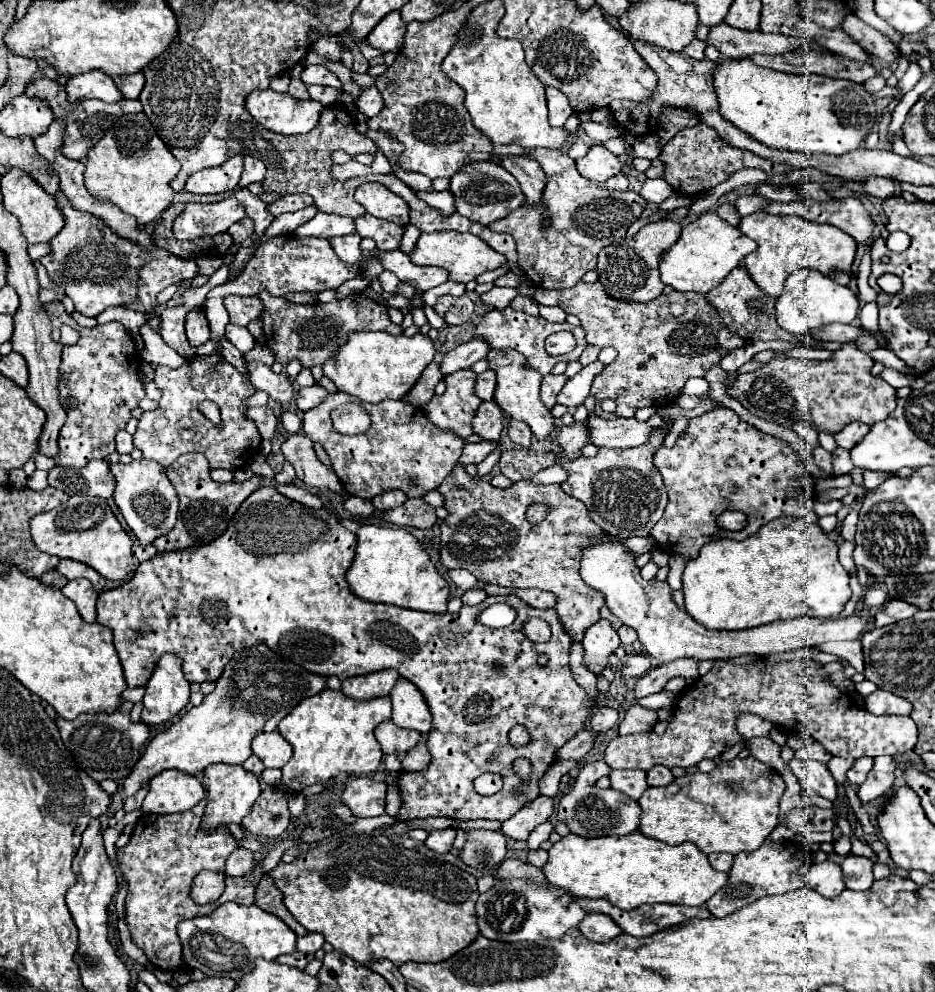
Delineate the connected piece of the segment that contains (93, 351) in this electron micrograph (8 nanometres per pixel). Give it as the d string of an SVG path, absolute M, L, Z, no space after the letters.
M51 301L45 303L45 313L51 319L53 325L53 337L55 341L59 341L59 327L61 325L71 325L79 331L81 339L71 345L71 347L63 347L63 355L61 355L61 367L59 367L59 403L63 405L63 409L67 411L67 421L61 427L59 433L59 453L53 457L57 465L71 465L71 467L85 467L91 459L105 459L107 455L111 455L115 451L115 435L117 431L125 429L127 421L131 419L131 411L139 405L139 401L145 397L145 387L139 381L139 355L135 349L135 341L129 335L129 331L113 321L107 325L95 325L95 327L79 327L71 315L65 311L63 303L59 301Z

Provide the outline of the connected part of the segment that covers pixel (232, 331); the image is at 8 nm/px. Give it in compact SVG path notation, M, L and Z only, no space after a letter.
M229 323L227 329L225 329L225 337L241 351L241 353L247 353L249 349L253 349L255 345L255 339L253 335L245 329L245 327L239 327L239 325L233 325Z

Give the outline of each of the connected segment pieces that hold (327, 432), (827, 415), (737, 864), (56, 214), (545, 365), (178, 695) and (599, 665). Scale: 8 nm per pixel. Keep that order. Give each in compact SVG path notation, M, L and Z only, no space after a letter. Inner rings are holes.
M331 393L317 409L303 415L303 431L319 441L331 457L333 471L339 475L345 491L363 499L373 499L381 491L401 489L407 497L423 497L429 489L437 489L459 461L463 439L447 433L427 421L427 415L407 401L381 401L377 405L363 403L347 393ZM333 403L359 403L371 415L371 427L363 435L341 435L333 429Z
M843 343L827 361L771 359L761 369L739 375L731 387L731 397L753 415L785 427L793 427L799 419L831 433L837 433L851 421L875 425L893 413L897 391L879 375L871 375L871 367L873 359L867 353L857 349L855 343Z
M767 839L757 851L751 853L739 853L735 855L733 867L729 871L729 885L721 887L709 901L707 909L713 913L713 917L727 917L735 913L737 909L765 897L765 895L781 895L787 891L795 891L805 887L807 879L807 867L809 863L799 857L795 851L787 849L783 843L775 843Z
M9 169L3 175L1 193L3 193L5 209L21 221L23 233L29 243L49 243L65 225L63 211L59 209L55 197L51 197L29 173L23 173L23 169Z
M511 307L489 311L489 313L481 319L481 323L477 325L475 337L485 339L493 349L515 349L515 351L519 351L521 355L525 355L527 363L531 363L533 369L539 371L541 375L549 373L549 371L553 369L553 365L559 363L559 361L577 361L579 355L583 353L583 349L587 347L585 333L583 333L581 327L575 327L575 325L569 325L569 323L551 323L551 321L547 321L547 319L543 319L543 317L533 317L533 315L527 315L527 313L521 313L521 315L517 317L517 311L511 309ZM555 331L571 331L571 333L575 335L577 345L575 345L575 349L573 349L571 353L553 357L553 355L549 355L549 353L545 351L545 339L547 339L551 333L555 333Z
M163 655L163 659L159 659L155 667L155 673L145 685L145 697L143 697L145 709L141 713L141 721L149 727L163 725L165 721L173 719L187 703L189 703L189 681L181 673L181 661L175 655Z
M599 619L595 625L585 629L583 637L583 647L585 647L585 665L593 673L601 673L603 667L609 663L609 655L621 645L617 631L607 619Z

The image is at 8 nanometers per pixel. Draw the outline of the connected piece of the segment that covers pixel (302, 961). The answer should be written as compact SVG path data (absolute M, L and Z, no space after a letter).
M295 951L295 953L291 953L291 955L281 955L281 957L277 959L277 963L285 963L285 965L293 965L293 967L297 967L297 969L305 969L305 965L307 965L311 959L313 959L313 955L303 955L303 953Z

